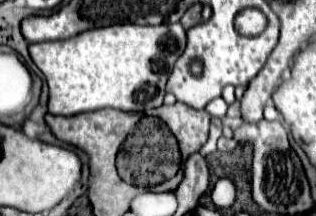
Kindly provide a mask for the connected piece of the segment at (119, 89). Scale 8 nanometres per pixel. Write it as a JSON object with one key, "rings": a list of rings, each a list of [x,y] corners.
{"rings":[[[129,23],[89,29],[63,41],[33,43],[29,55],[49,85],[47,107],[51,115],[77,115],[105,107],[143,113],[161,107],[165,81],[183,49],[185,29],[179,23]]]}

